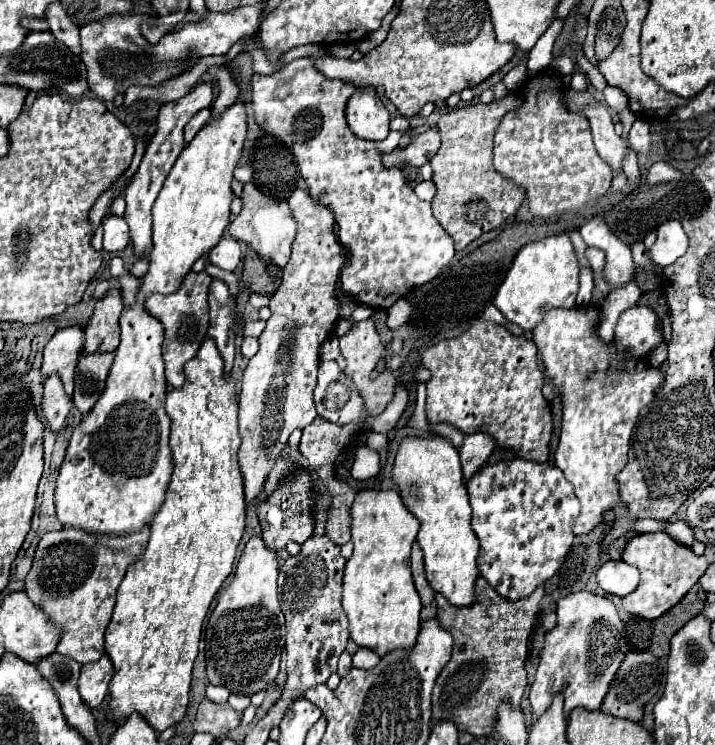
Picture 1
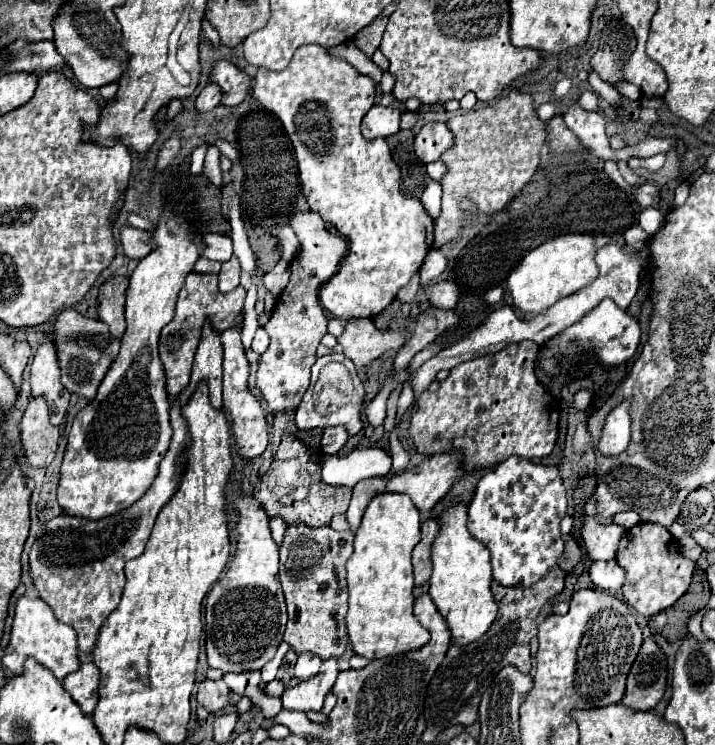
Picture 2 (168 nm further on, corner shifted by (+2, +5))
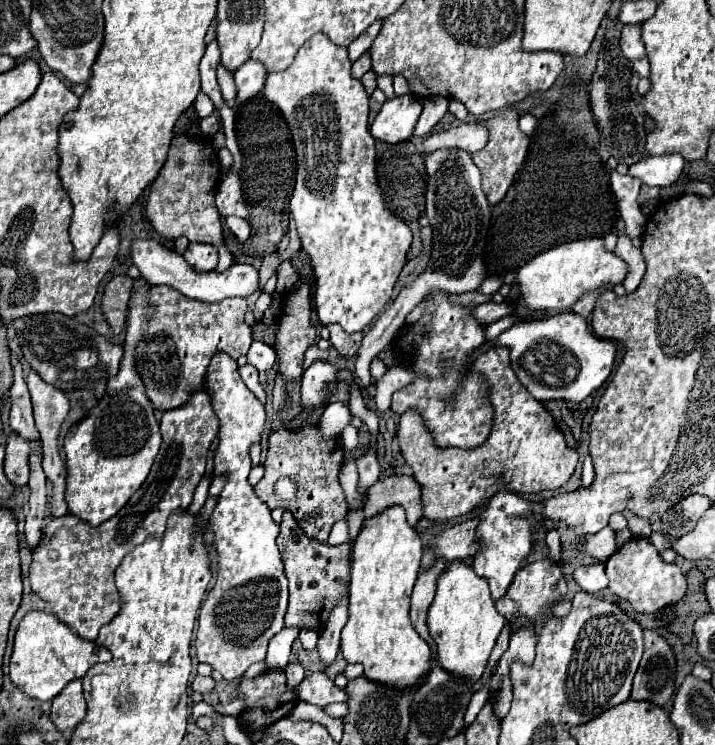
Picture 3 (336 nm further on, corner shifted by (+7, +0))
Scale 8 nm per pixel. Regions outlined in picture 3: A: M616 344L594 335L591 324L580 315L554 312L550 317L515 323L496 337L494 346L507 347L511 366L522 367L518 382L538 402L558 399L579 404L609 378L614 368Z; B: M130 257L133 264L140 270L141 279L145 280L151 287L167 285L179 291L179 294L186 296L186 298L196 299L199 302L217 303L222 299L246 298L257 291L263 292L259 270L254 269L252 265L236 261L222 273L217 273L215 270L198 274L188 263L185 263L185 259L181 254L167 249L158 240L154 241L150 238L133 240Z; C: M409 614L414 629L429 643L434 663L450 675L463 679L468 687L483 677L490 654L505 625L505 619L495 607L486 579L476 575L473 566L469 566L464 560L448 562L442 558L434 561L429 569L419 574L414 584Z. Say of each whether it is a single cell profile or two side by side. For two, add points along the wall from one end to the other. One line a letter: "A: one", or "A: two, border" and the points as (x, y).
A: one
B: one
C: two, border (449, 562), (436, 579), (434, 596), (426, 613), (425, 625), (436, 648), (434, 658)

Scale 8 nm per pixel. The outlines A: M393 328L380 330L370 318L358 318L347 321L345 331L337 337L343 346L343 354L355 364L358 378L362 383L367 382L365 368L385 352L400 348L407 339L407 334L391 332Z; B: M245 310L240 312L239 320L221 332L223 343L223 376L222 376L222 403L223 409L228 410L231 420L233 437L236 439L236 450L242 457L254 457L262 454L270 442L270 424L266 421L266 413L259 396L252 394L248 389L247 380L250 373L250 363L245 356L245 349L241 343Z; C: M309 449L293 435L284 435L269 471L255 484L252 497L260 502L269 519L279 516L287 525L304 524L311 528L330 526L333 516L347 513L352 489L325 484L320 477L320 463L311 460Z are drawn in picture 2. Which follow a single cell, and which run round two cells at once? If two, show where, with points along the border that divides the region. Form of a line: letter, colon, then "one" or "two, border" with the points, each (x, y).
A: one
B: one
C: one

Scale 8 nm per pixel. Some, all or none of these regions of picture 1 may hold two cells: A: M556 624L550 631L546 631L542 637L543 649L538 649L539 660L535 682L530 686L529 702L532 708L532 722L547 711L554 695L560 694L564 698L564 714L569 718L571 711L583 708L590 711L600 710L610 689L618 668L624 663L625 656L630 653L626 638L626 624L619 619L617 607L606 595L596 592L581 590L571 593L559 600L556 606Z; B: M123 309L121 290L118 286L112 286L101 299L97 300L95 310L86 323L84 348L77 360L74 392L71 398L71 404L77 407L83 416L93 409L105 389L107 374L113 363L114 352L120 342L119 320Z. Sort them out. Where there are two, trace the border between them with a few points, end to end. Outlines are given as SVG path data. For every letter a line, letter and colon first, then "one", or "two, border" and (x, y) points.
A: one
B: two, border (83, 350), (90, 353), (113, 352)

